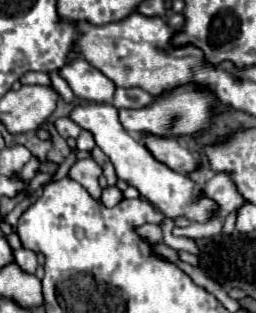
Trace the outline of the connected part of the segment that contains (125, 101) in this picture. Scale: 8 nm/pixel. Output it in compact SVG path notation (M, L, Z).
M117 89L113 97L113 105L117 109L143 109L153 103L153 95L143 89Z

